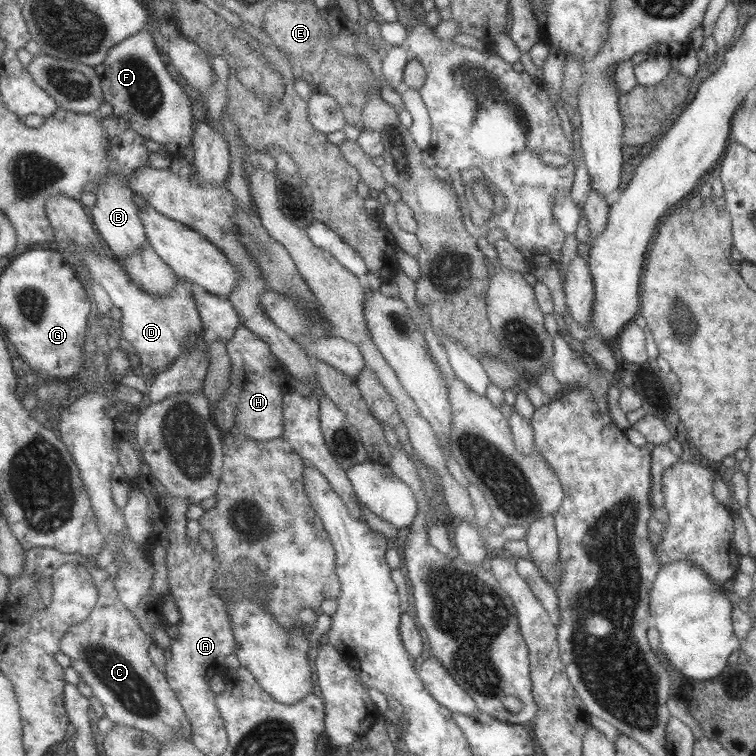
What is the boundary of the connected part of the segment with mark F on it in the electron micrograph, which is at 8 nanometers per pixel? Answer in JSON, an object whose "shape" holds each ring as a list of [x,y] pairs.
{"shape":[[[145,30],[113,47],[104,64],[101,64],[99,69],[106,102],[113,106],[113,114],[128,118],[139,134],[165,146],[171,153],[181,154],[181,150],[191,144],[195,134],[193,102],[183,86],[169,74],[153,34]]]}

